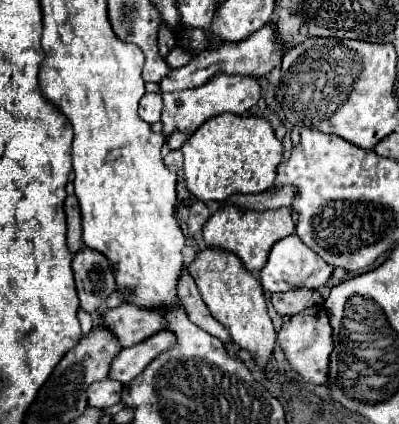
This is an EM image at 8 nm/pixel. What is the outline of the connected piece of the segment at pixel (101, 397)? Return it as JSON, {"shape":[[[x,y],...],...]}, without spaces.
{"shape":[[[110,378],[94,382],[88,388],[88,404],[96,408],[110,408],[120,400],[122,390],[124,390],[124,384],[110,380]]]}

